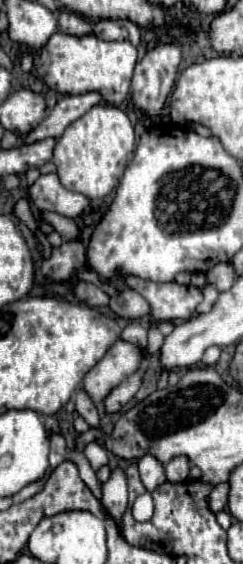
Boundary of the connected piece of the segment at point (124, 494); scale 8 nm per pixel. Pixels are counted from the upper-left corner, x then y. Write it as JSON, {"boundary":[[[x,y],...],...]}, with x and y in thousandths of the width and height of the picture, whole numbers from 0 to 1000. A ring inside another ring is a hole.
{"boundary":[[[494,830],[461,833],[453,851],[420,858],[420,894],[486,929],[486,943],[502,943],[494,926],[527,894],[527,862],[519,862],[519,840]]]}

